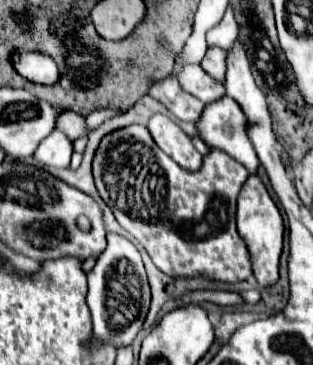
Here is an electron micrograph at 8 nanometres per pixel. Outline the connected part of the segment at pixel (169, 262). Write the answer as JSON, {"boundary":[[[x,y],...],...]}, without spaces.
{"boundary":[[[134,124],[108,134],[100,142],[92,170],[96,188],[118,224],[144,246],[156,268],[166,276],[204,276],[228,284],[248,280],[252,264],[246,242],[236,230],[236,198],[250,174],[232,156],[210,148],[202,168],[190,174],[166,158],[146,126]]]}

